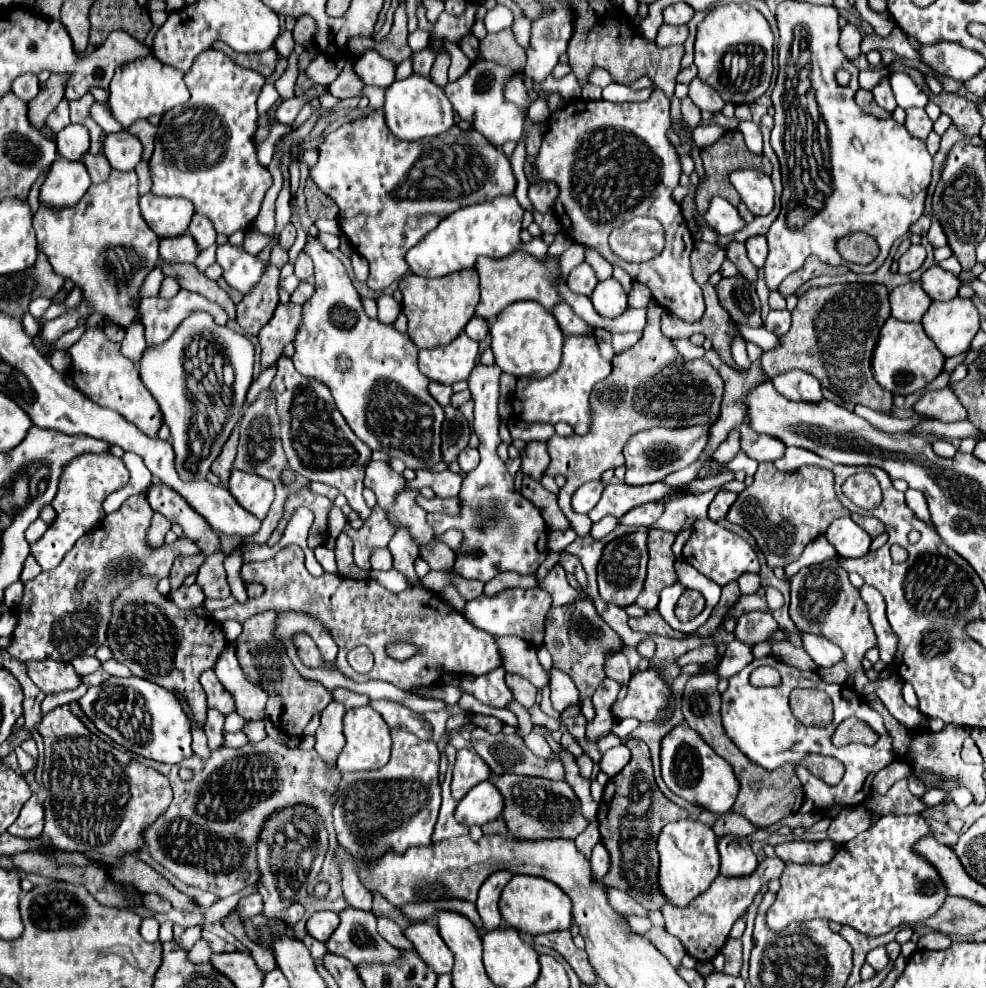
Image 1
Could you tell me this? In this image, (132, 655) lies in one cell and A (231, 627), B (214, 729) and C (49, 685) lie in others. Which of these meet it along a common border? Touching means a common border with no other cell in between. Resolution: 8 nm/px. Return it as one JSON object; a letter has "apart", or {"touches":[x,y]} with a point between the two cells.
{"A":{"touches":[223,633]},"B":{"touches":[206,718]},"C":"apart"}

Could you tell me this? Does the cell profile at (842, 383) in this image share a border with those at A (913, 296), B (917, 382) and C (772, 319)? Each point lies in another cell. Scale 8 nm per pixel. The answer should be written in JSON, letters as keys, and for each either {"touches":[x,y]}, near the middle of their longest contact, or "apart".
{"A":{"touches":[889,303]},"B":{"touches":[871,360]},"C":{"touches":[789,326]}}

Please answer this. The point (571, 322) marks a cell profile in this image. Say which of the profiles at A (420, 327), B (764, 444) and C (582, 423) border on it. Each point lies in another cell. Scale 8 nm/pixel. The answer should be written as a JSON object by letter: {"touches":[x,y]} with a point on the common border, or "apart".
{"A":"apart","B":"apart","C":{"touches":[579,335]}}

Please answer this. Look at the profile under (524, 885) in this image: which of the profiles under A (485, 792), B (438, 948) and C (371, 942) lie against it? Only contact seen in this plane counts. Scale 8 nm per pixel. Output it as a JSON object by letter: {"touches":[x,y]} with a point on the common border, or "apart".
{"A":"apart","B":"apart","C":"apart"}

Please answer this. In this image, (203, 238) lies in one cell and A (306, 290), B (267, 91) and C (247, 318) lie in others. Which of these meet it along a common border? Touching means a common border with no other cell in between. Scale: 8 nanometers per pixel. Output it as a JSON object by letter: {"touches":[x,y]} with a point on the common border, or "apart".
{"A":"apart","B":"apart","C":"apart"}

